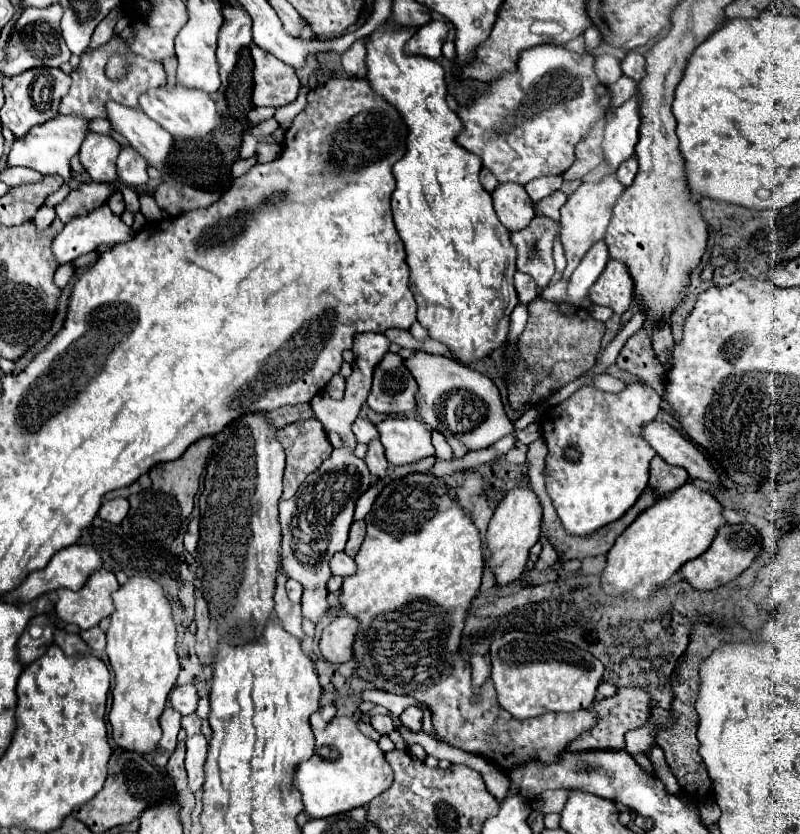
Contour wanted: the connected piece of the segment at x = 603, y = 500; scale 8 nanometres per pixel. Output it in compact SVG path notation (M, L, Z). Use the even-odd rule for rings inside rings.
M634 381L622 393L606 393L596 387L580 387L566 401L544 413L542 437L548 445L546 491L568 533L594 533L594 529L600 529L602 525L616 521L636 503L636 499L648 485L648 465L656 455L650 443L642 437L642 425L652 423L658 411L658 393L654 393L654 389L650 389L648 385L642 385L642 381ZM568 449L574 449L576 455L570 457Z

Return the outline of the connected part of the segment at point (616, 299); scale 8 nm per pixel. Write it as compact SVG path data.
M610 259L602 275L590 287L590 299L594 305L610 307L616 315L622 315L632 305L634 281L620 261Z

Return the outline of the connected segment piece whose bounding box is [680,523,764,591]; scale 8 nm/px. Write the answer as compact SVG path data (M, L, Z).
M740 523L740 525L724 525L714 543L710 545L710 549L706 553L702 553L700 557L684 563L680 567L684 579L698 591L708 591L708 589L716 589L720 585L726 585L730 581L734 581L738 575L742 575L752 561L756 559L756 555L762 551L764 541L762 535L750 525L750 523Z

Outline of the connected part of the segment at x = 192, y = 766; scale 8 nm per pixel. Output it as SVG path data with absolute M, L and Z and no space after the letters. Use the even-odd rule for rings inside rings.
M202 733L186 739L186 771L188 771L188 785L192 791L198 791L204 783L206 751L208 751L208 741Z

